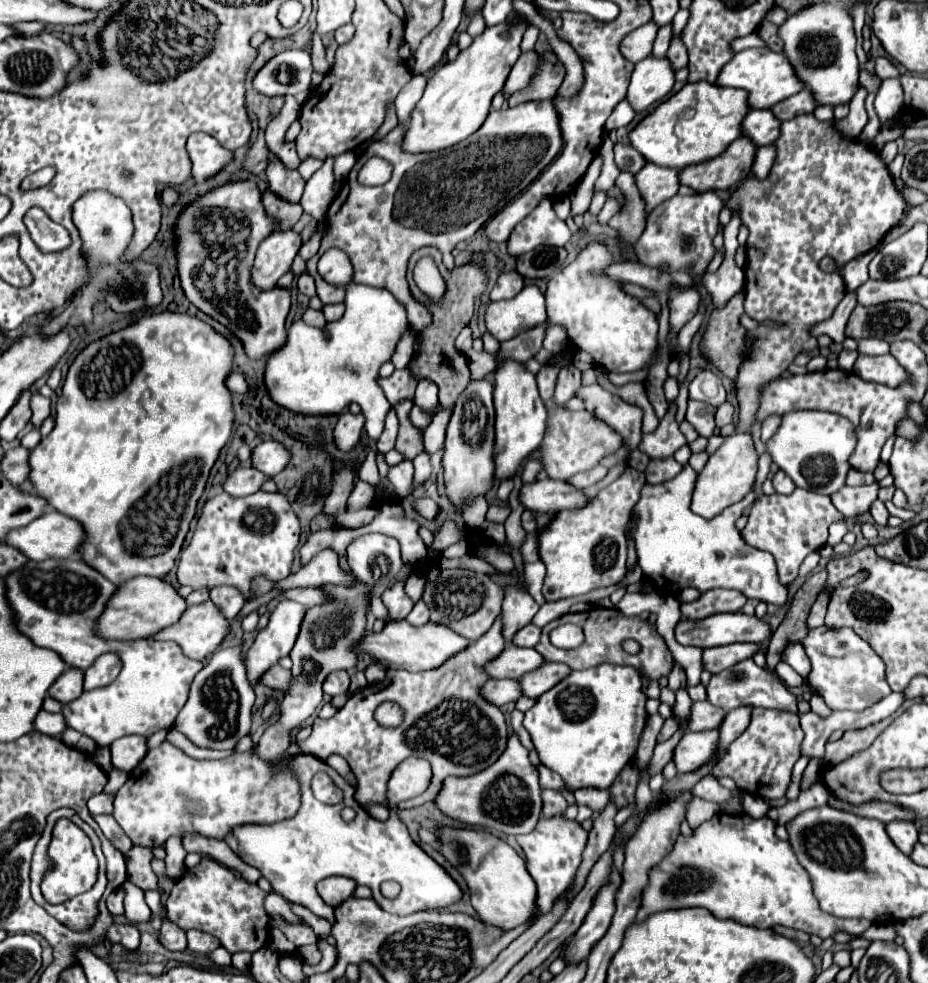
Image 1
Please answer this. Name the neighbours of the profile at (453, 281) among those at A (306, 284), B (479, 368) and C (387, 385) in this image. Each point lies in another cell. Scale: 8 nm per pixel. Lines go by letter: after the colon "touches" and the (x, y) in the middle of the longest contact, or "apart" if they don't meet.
A: apart
B: touches (469, 372)
C: touches (414, 373)

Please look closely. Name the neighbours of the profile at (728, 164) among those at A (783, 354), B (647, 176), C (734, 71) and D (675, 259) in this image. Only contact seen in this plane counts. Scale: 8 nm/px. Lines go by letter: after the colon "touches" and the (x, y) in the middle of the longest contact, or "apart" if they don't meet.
A: touches (741, 181)
B: touches (678, 177)
C: apart
D: touches (706, 191)

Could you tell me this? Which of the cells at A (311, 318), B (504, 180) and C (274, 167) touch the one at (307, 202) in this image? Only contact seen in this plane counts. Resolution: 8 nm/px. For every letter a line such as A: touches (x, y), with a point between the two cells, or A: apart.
A: apart
B: touches (329, 206)
C: touches (303, 191)

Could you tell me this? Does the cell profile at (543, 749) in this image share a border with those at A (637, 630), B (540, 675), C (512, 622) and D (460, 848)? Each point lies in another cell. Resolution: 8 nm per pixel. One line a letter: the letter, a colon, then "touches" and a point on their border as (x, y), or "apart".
A: touches (610, 663)
B: touches (554, 685)
C: apart
D: apart

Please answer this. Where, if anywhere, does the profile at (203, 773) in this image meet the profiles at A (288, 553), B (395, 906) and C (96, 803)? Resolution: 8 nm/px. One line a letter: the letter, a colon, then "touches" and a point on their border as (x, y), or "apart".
A: apart
B: touches (282, 819)
C: touches (112, 803)

